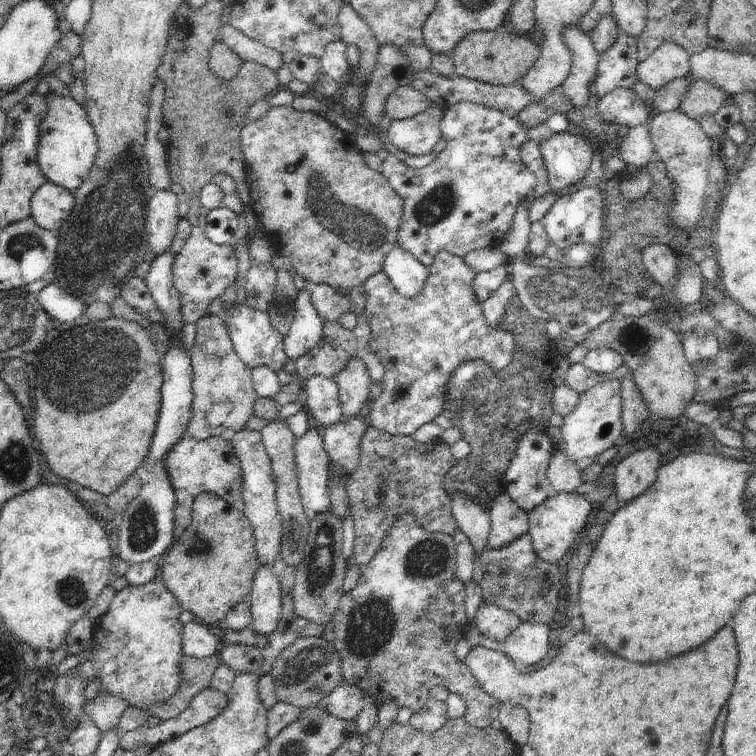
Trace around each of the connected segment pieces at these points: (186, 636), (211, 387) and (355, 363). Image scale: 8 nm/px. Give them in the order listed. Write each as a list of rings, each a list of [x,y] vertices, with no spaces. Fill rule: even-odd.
[[[192,620],[182,629],[182,654],[206,658],[218,653],[221,643],[210,632],[210,627],[199,620]]]
[[[206,313],[196,322],[195,343],[190,349],[194,398],[191,419],[185,436],[198,440],[221,435],[227,428],[239,431],[254,416],[253,406],[257,394],[253,383],[253,370],[249,369],[236,354],[233,342],[222,315]]]
[[[355,355],[346,368],[336,374],[334,380],[339,386],[341,421],[347,423],[364,414],[369,405],[371,381],[371,374],[365,362]]]

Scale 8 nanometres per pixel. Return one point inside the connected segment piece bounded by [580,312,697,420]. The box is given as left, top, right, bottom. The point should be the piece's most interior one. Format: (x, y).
(653, 355)

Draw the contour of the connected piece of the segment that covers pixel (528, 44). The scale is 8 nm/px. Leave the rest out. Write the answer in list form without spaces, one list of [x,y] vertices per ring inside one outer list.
[[[508,26],[496,31],[476,31],[467,34],[464,40],[457,44],[451,57],[455,64],[456,77],[466,77],[507,87],[520,82],[524,75],[538,60],[540,47],[531,42],[526,35],[518,35]]]

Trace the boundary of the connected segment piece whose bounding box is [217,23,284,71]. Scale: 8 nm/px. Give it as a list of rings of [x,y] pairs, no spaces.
[[[230,23],[223,24],[220,27],[217,37],[219,41],[226,43],[228,48],[231,48],[243,60],[257,62],[275,71],[284,66],[280,52],[242,34]]]

